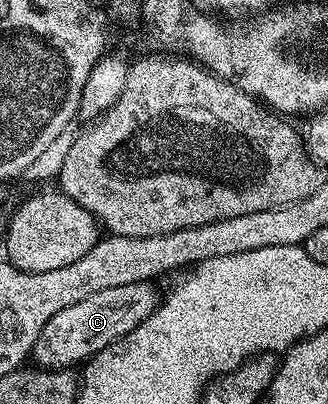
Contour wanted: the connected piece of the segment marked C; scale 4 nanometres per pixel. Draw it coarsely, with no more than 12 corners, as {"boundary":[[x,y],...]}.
{"boundary":[[151,281],[113,285],[53,313],[34,362],[69,369],[144,323]]}

